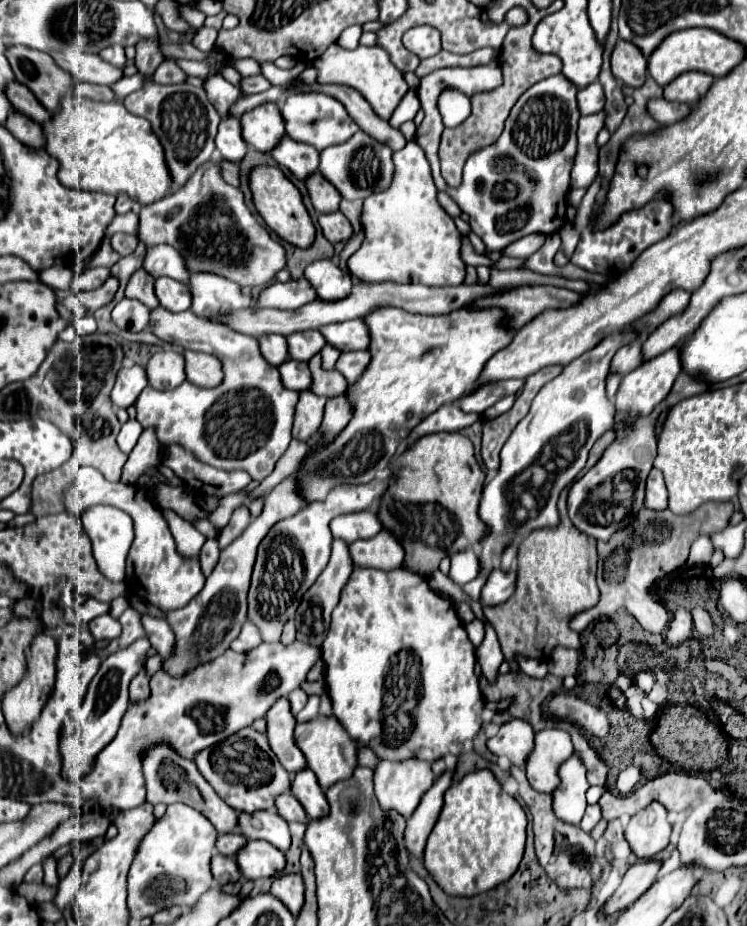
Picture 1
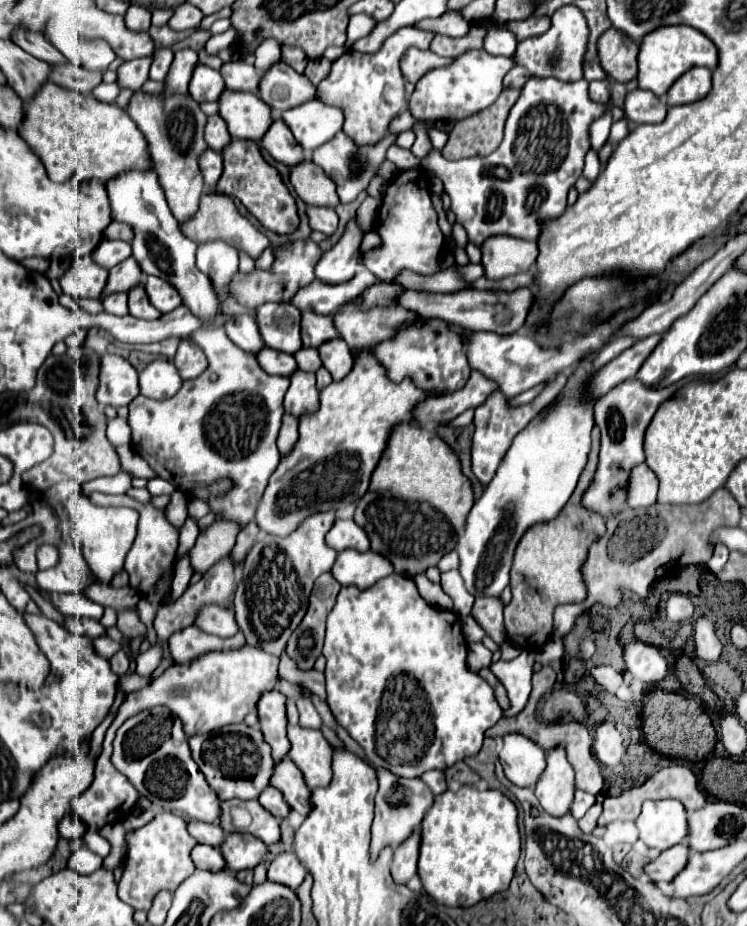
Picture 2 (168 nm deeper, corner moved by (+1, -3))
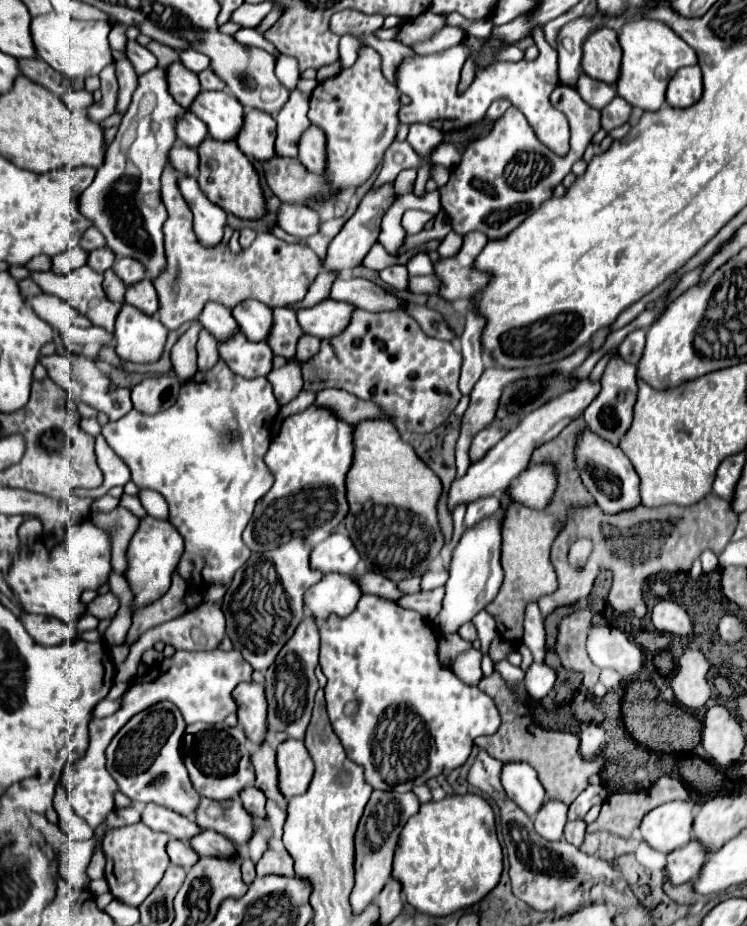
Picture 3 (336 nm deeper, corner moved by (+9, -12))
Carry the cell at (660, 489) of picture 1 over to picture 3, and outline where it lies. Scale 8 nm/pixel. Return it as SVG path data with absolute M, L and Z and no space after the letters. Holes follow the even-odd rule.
M583 432L581 444L577 446L577 466L581 470L581 478L589 492L595 496L597 504L601 506L603 512L607 514L619 514L625 510L633 510L641 504L641 492L639 492L639 476L629 464L629 458L625 456L615 456L613 454L623 454L621 448L613 448L611 444L605 444L599 436L593 436L593 432Z

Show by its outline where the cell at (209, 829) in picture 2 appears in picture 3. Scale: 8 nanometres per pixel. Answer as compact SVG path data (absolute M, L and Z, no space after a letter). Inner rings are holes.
M147 804L143 808L141 822L147 824L151 830L165 832L173 840L181 840L181 842L189 842L193 836L201 834L201 828L193 820L189 820L169 808L161 808L157 804Z

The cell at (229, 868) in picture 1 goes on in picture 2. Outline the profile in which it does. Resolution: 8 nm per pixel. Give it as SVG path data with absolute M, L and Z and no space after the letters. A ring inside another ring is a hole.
M197 843L197 847L193 847L191 859L197 869L219 871L221 867L225 867L225 861L221 859L221 851L217 847L205 847L201 843Z

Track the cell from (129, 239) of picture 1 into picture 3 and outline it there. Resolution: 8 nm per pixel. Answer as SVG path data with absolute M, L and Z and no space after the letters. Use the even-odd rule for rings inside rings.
M109 248L93 250L93 252L89 252L89 258L87 258L87 264L99 274L107 272L113 266L113 262L115 262L115 254Z

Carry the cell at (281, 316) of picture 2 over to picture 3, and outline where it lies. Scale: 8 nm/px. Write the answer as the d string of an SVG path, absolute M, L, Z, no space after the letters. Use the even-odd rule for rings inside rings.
M245 300L245 304L235 306L231 314L247 340L267 342L273 328L273 310L269 306L255 300Z

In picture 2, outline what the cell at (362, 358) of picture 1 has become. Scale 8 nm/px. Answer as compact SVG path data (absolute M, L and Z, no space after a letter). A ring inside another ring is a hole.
M329 339L329 343L323 343L321 347L317 347L317 351L323 367L333 375L333 381L339 381L351 371L353 355L343 339Z

